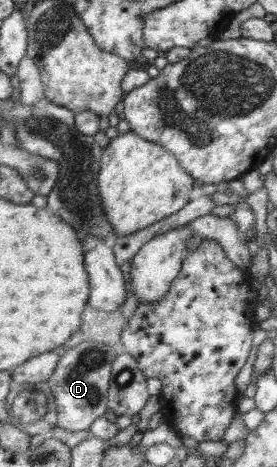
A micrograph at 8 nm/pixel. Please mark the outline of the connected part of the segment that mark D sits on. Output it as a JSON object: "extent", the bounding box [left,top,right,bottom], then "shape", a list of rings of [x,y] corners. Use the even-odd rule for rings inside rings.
{"extent":[47,341,117,431],"shape":[[[96,341],[81,342],[60,356],[47,381],[55,398],[57,426],[69,431],[87,431],[108,411],[108,387],[114,380],[112,363],[115,356],[117,353],[113,348]]]}

